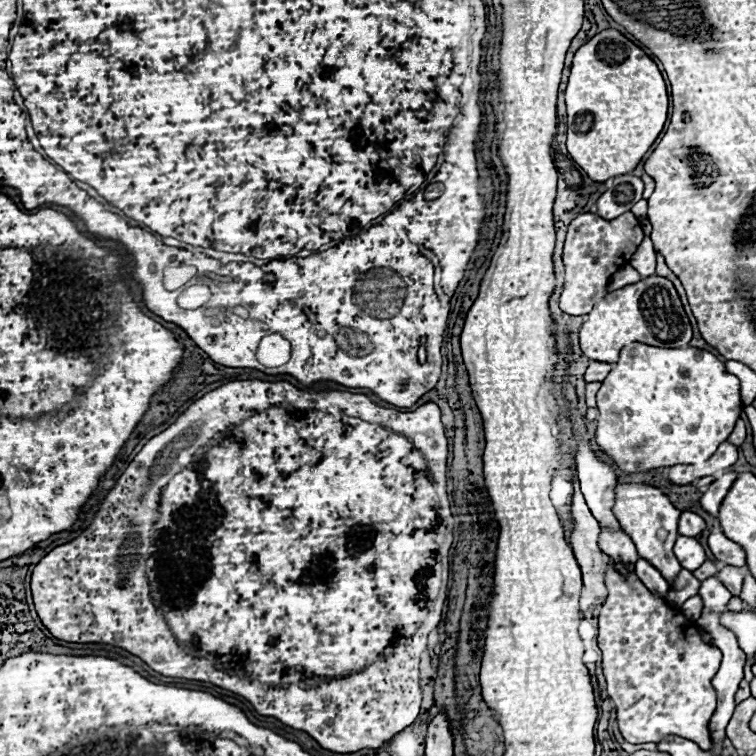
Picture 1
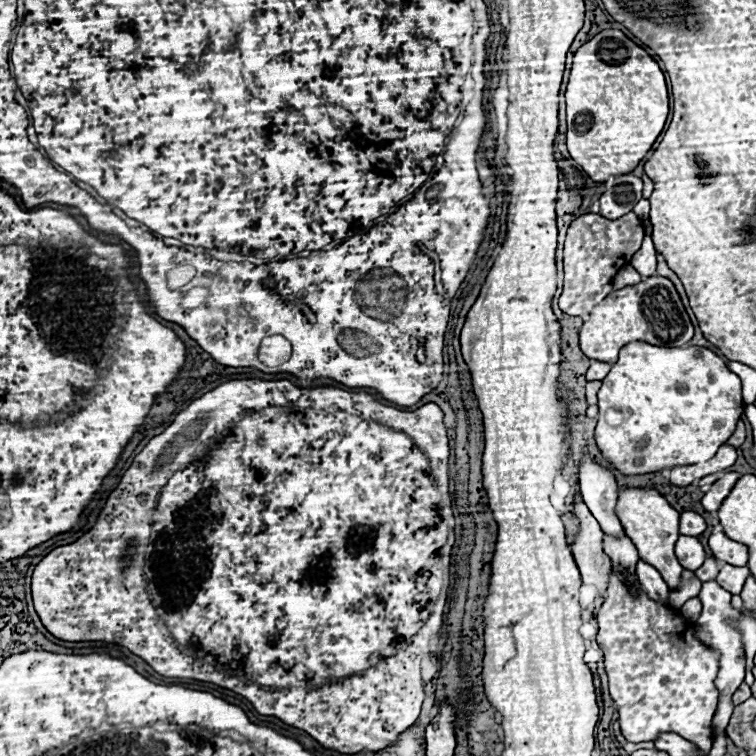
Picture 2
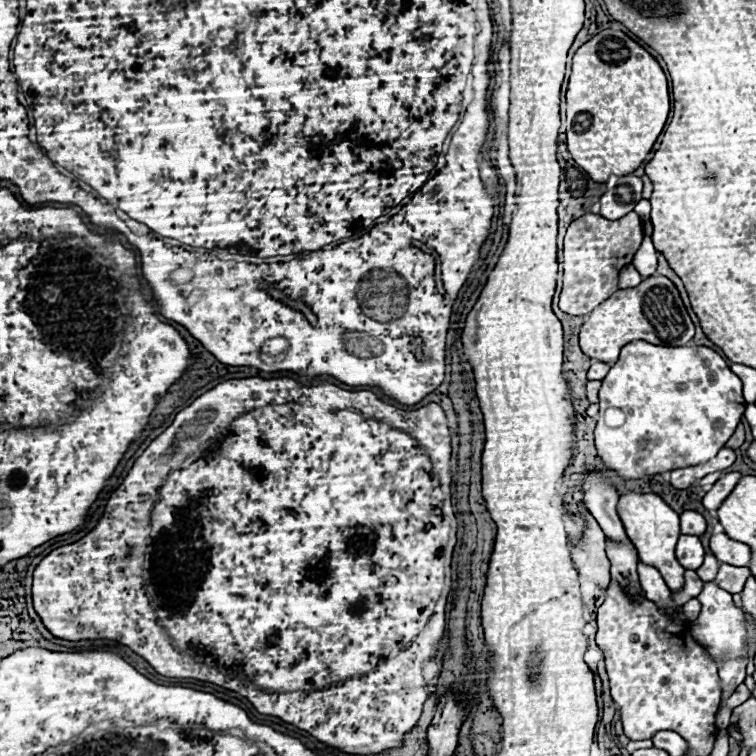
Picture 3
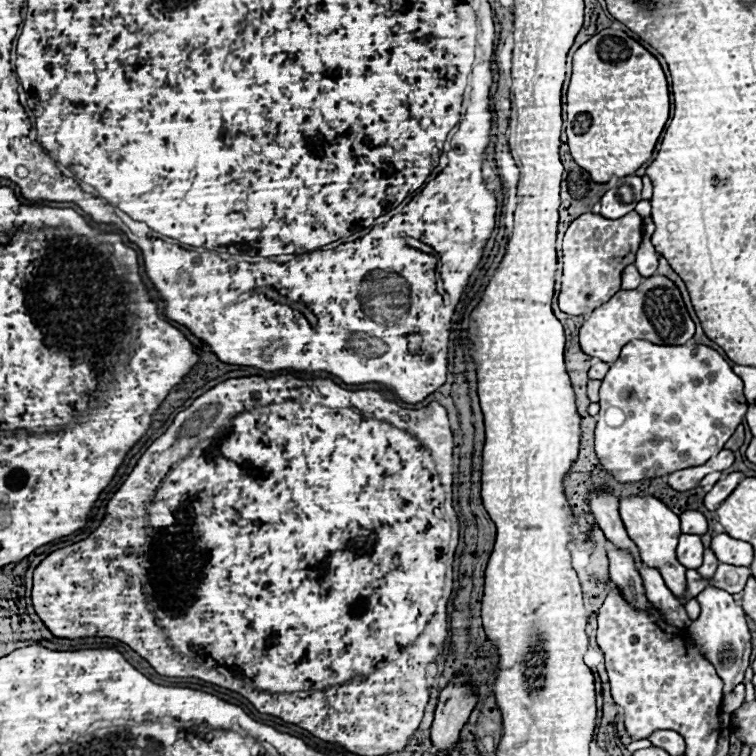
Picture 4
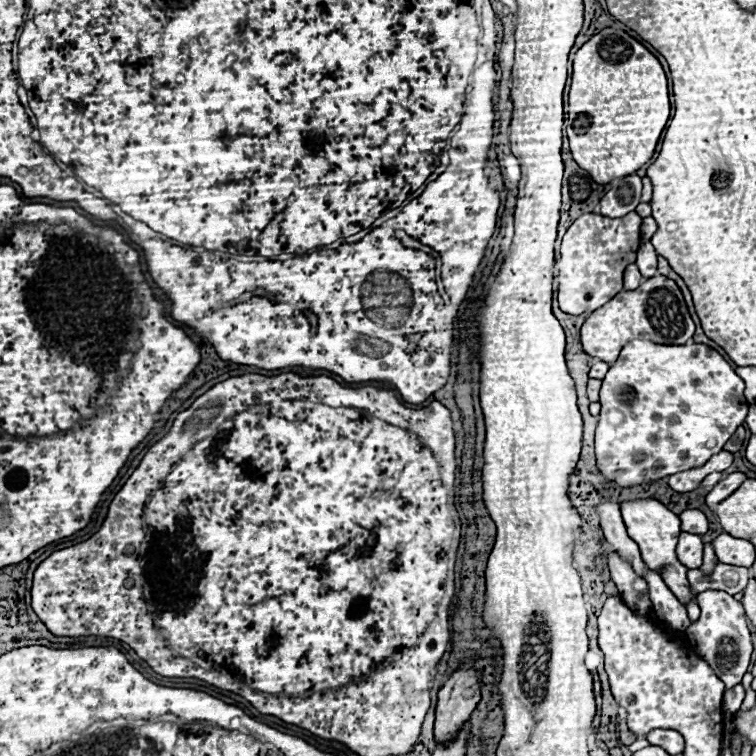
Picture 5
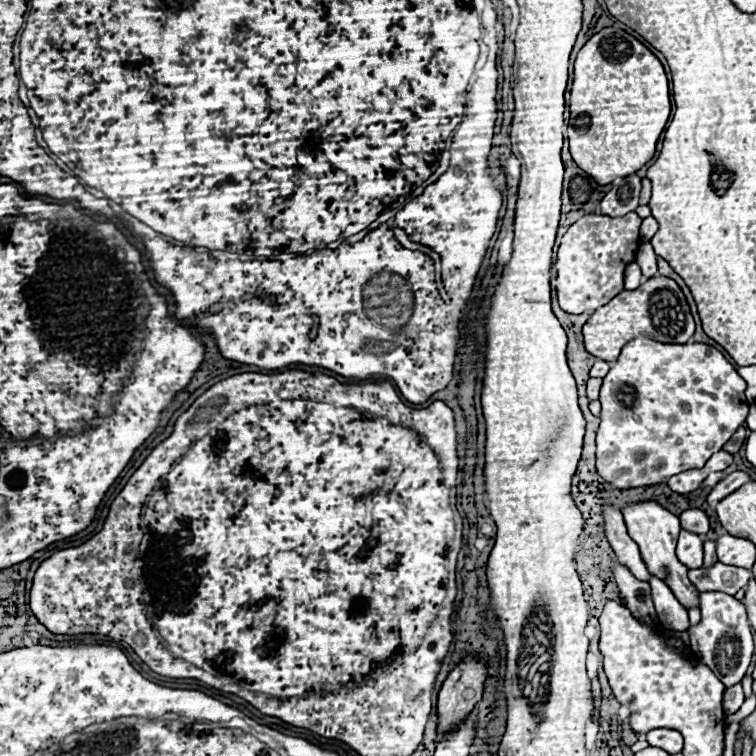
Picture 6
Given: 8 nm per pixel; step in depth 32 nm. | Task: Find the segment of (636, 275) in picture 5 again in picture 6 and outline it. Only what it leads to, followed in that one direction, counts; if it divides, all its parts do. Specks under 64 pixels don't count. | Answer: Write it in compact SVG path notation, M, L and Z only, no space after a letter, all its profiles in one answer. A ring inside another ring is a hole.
M632 262L628 268L626 268L626 274L624 274L624 286L626 290L634 290L640 286L640 280L642 280L642 274L640 274L640 268L636 262Z

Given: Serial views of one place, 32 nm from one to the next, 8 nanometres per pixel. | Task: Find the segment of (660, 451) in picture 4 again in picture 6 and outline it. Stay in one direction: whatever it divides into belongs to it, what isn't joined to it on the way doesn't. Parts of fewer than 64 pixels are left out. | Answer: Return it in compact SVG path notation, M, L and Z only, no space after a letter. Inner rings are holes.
M636 338L632 342L628 342L618 360L612 364L610 372L604 376L604 382L602 382L602 388L600 388L600 402L602 402L602 414L600 414L600 426L598 426L598 432L596 432L596 468L598 468L598 474L610 482L614 488L638 488L638 486L652 486L652 484L658 484L674 474L680 474L680 472L686 472L686 470L694 470L694 468L702 468L706 464L706 460L720 452L722 446L732 438L732 434L746 422L746 416L748 416L748 402L744 398L744 390L746 390L746 382L736 374L734 366L712 346L708 344L660 344L660 342L654 342L654 340L648 340L648 338ZM630 388L630 392L634 394L634 402L632 406L626 406L618 396Z

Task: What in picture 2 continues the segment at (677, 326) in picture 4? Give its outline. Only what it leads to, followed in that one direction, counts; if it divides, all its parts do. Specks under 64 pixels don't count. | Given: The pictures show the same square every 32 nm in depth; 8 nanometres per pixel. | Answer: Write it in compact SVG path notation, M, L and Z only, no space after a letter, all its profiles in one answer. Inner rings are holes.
M664 276L644 278L640 284L626 286L610 292L602 304L596 304L588 314L580 330L580 348L590 360L602 360L614 364L622 346L634 340L646 340L648 344L662 344L666 348L684 346L692 340L694 326L680 302L674 284Z

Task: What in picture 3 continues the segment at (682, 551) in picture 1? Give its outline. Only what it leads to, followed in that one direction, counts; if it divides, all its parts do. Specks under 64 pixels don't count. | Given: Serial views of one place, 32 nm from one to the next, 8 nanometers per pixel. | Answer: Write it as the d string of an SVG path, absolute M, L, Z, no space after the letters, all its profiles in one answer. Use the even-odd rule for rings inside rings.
M682 534L678 538L678 544L676 544L676 556L678 556L678 562L686 570L696 570L698 566L702 566L702 562L704 562L704 548L700 544L700 538Z

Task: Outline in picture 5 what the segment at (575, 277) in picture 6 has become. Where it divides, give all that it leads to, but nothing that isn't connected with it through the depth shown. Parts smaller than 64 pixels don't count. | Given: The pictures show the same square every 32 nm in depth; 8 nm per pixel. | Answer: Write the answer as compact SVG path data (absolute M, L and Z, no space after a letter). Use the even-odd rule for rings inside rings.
M630 212L622 218L584 214L572 222L560 246L560 310L566 314L590 314L622 290L622 274L636 260L642 218Z

